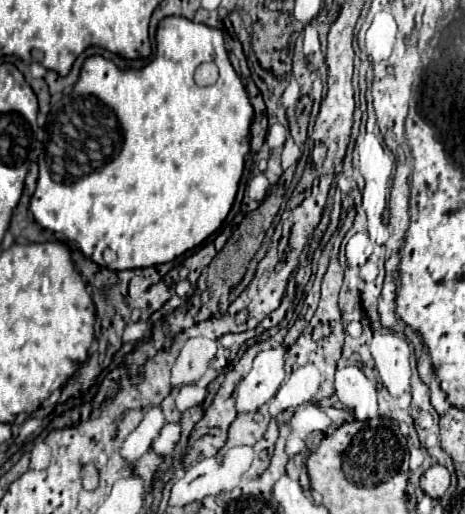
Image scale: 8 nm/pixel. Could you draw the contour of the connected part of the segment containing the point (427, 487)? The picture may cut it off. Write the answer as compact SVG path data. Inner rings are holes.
M433 464L423 476L421 476L421 488L425 490L425 494L429 494L431 498L441 498L445 494L445 490L449 488L449 472L445 466L441 464Z

